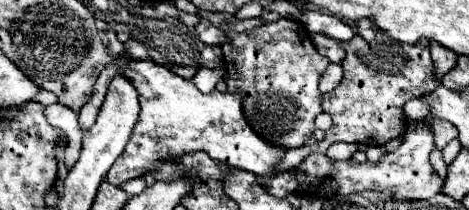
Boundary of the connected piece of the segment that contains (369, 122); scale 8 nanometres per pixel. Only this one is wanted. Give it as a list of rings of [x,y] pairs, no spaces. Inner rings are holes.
[[[379,30],[373,42],[353,36],[341,46],[347,52],[343,60],[343,80],[331,92],[323,94],[323,112],[333,118],[333,126],[325,132],[321,142],[307,142],[299,148],[287,150],[285,166],[299,166],[309,154],[325,154],[335,142],[385,146],[393,138],[403,136],[407,130],[403,104],[409,98],[429,94],[441,86],[429,54],[429,40],[425,38],[417,44],[401,44],[393,42],[387,32]]]

